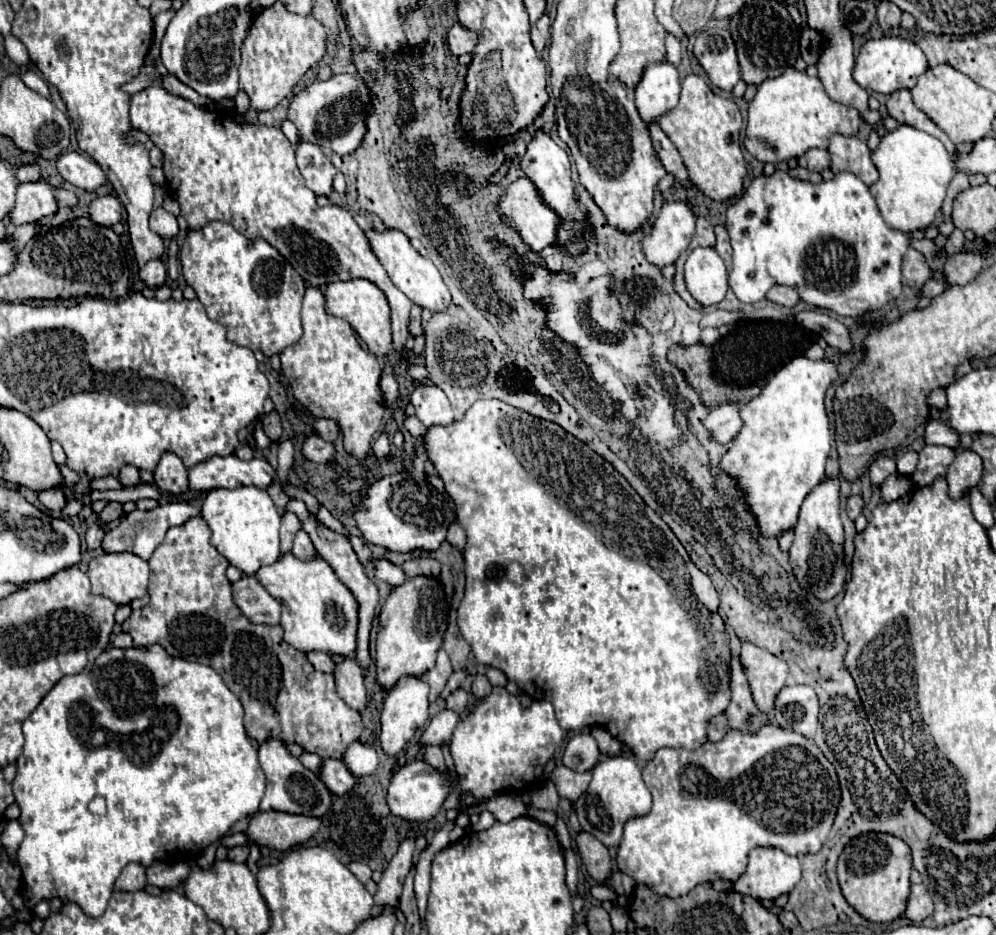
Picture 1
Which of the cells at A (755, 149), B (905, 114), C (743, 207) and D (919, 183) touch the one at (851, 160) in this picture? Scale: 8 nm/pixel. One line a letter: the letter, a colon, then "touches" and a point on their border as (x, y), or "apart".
A: touches (842, 134)
B: apart
C: touches (855, 175)
D: touches (875, 167)

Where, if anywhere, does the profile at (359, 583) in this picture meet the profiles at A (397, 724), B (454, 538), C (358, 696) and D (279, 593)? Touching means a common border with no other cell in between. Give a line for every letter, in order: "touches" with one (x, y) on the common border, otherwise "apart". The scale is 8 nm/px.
A: apart
B: apart
C: touches (357, 664)
D: touches (351, 593)

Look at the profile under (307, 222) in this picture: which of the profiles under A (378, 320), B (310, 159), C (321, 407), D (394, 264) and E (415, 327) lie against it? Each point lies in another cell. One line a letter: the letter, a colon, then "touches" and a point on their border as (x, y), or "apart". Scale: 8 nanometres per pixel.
A: touches (380, 290)
B: touches (301, 174)
C: touches (314, 285)
D: touches (385, 270)
E: touches (408, 321)

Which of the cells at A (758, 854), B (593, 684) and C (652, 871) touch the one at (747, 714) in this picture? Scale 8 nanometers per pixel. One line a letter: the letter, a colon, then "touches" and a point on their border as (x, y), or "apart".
A: apart
B: touches (729, 687)
C: touches (750, 733)

